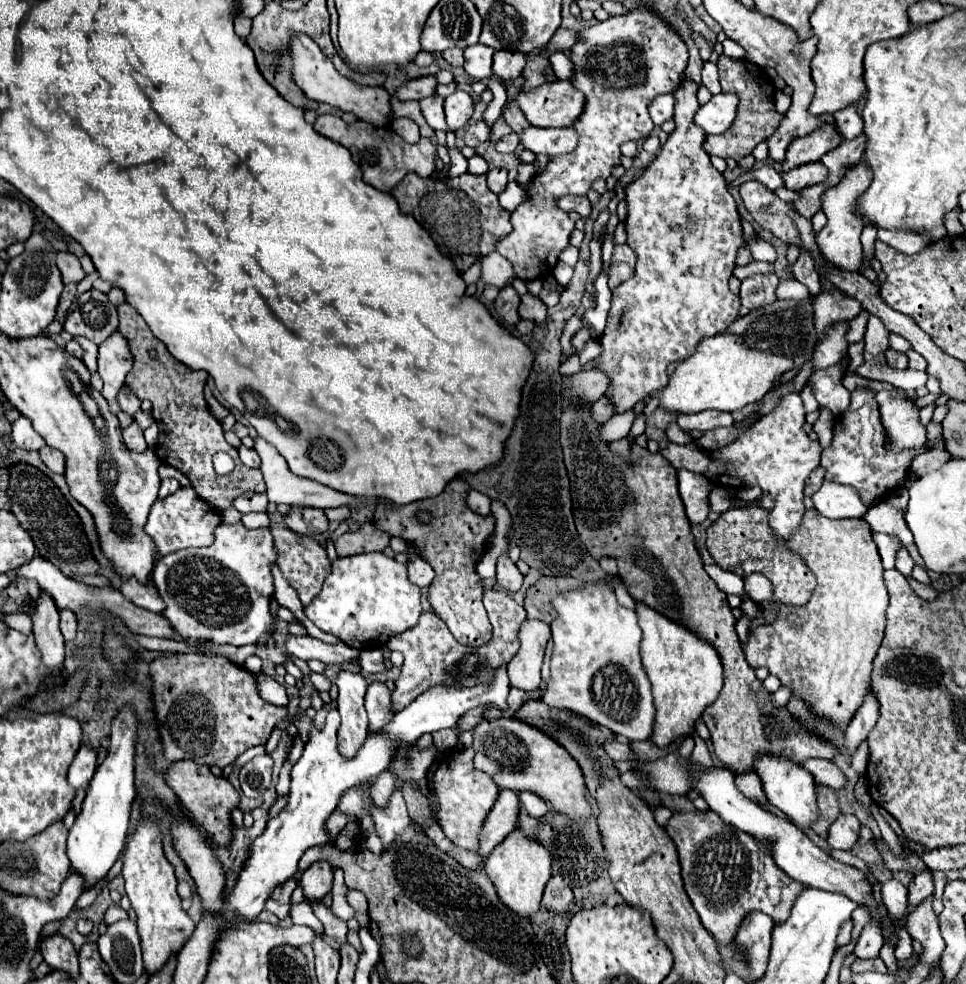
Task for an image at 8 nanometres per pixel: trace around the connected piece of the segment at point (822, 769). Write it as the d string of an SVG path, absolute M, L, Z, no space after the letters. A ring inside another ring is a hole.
M809 757L801 763L817 783L827 785L831 789L843 789L845 787L845 775L837 769L837 765L829 759L819 759L819 757Z

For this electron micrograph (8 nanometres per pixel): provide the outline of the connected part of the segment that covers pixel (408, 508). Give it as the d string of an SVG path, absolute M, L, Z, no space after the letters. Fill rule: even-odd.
M455 477L449 481L445 491L437 497L407 503L407 505L395 505L391 501L381 501L375 507L373 523L397 537L403 537L405 541L415 541L421 549L423 559L433 567L435 579L429 587L429 601L435 613L443 617L449 631L455 635L457 641L463 645L479 647L485 645L491 639L491 623L487 619L485 607L483 607L483 587L481 579L475 573L477 561L485 553L485 539L495 529L495 517L481 517L473 513L467 507L467 495L469 485L463 477ZM419 509L429 509L433 519L431 523L423 525L417 519Z

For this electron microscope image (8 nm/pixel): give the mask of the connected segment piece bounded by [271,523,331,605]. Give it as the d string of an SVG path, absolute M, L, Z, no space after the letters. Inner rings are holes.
M271 523L271 535L275 541L275 549L277 549L277 565L281 567L285 579L289 581L289 585L297 591L299 599L303 605L307 605L323 587L323 581L327 579L327 575L331 573L331 561L327 557L327 551L311 537L301 537L297 533L293 533L291 529L279 527L275 523Z

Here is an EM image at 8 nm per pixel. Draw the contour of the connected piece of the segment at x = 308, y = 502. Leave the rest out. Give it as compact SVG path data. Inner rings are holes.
M261 437L255 439L255 451L261 457L261 473L265 477L265 485L267 485L267 497L271 503L287 503L287 505L301 505L301 507L319 507L319 509L327 509L327 507L341 507L341 505L359 505L365 499L357 499L351 495L343 495L331 487L319 485L311 479L303 479L295 473L289 471L287 461L277 453L277 449L273 445L267 445L267 441L263 441Z

